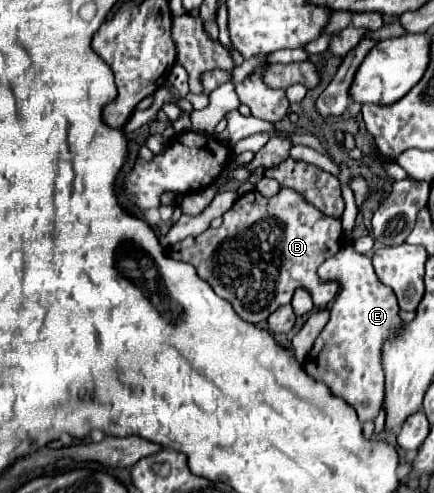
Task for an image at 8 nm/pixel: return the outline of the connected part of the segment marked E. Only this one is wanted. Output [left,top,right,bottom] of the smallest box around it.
[304,247,404,423]

